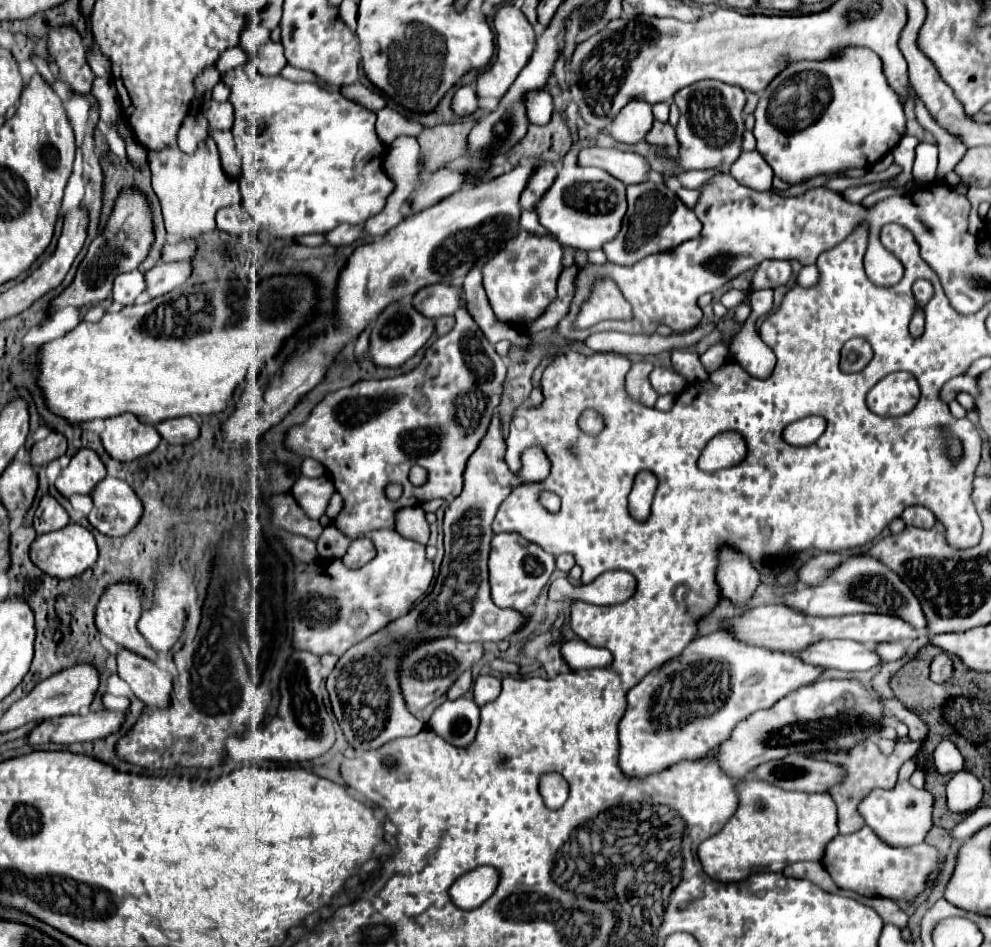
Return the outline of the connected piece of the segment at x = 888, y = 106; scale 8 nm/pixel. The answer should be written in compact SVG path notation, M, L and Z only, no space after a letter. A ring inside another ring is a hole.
M847 47L837 57L823 61L793 61L789 63L761 93L755 109L757 151L771 165L773 173L789 183L823 173L837 173L849 167L869 169L881 157L891 153L907 135L905 113L899 95L883 77L879 57L865 47Z

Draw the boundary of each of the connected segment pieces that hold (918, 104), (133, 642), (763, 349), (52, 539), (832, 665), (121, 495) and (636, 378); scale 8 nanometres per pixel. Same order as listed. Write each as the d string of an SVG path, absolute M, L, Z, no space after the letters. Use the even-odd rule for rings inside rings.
M921 99L915 101L915 115L923 129L927 129L935 139L939 147L939 165L937 165L937 181L945 181L945 175L955 169L955 165L965 157L967 145L959 135L953 135L945 127L941 127L935 117L929 113L929 109L923 105Z
M111 585L111 589L107 589L97 605L95 611L95 625L99 629L99 633L111 637L119 647L129 649L149 661L157 661L159 653L153 651L149 647L149 643L143 639L143 635L137 633L137 621L141 617L141 589L135 589L135 585Z
M747 319L743 329L733 337L731 355L747 373L759 379L769 377L775 367L775 355L755 333L755 321L751 319ZM737 339L743 339L747 343L737 343Z
M69 523L67 527L53 531L53 533L37 535L37 539L31 545L31 561L43 573L47 573L51 577L59 577L59 579L71 579L71 577L91 569L91 565L95 565L95 561L97 561L97 555L99 555L99 551L97 551L93 533L77 523Z
M833 639L817 641L797 651L799 659L823 669L841 669L841 671L867 671L881 663L881 659L863 643Z
M105 477L93 493L93 511L89 523L105 535L127 535L143 517L143 503L135 491L121 479Z
M635 363L631 367L631 371L627 373L627 383L625 383L625 391L629 395L629 399L633 399L635 403L653 407L657 401L657 395L653 393L651 385L649 385L649 373L653 371L651 363Z

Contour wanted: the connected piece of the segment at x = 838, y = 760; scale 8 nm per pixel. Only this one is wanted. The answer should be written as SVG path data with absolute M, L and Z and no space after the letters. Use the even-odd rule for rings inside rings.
M866 739L859 741L855 747L851 747L849 751L813 751L813 753L805 753L807 757L815 757L815 759L823 759L827 763L839 765L845 769L845 779L837 785L833 785L831 789L827 789L827 793L833 797L833 801L837 803L837 827L841 835L849 835L859 831L865 823L857 813L857 803L875 787L879 789L891 789L897 783L897 771L899 767L909 761L915 751L919 749L921 743L916 741L897 741L891 755L883 755L881 749L875 743Z

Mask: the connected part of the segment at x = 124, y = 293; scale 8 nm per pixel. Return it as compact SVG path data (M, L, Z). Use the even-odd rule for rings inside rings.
M139 271L123 273L115 279L113 285L113 301L117 305L131 305L145 291L145 277Z

